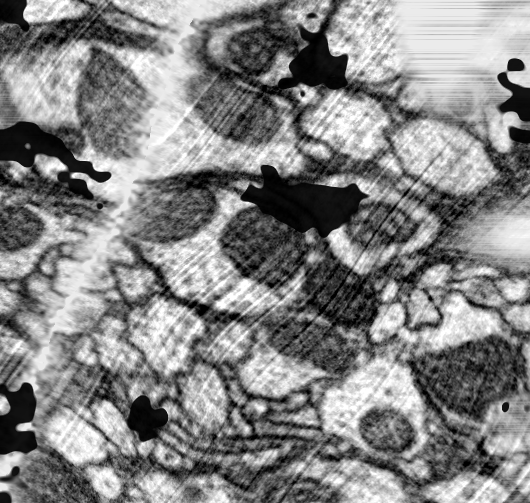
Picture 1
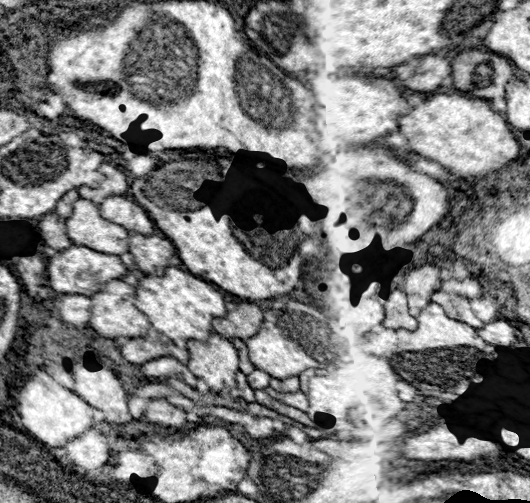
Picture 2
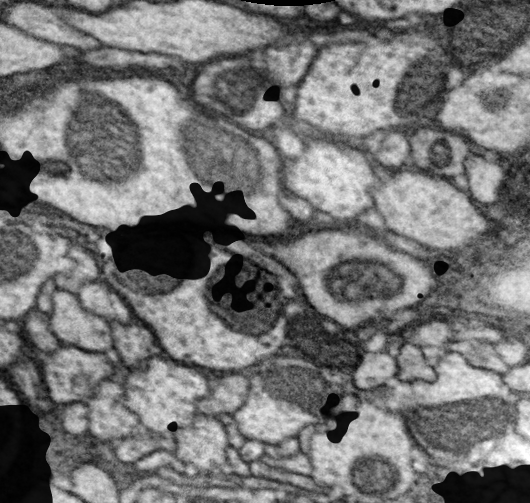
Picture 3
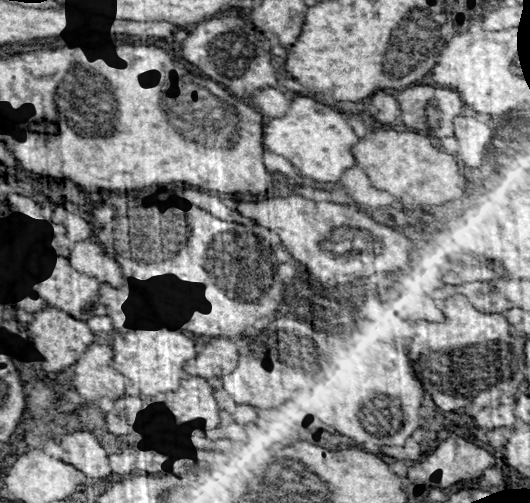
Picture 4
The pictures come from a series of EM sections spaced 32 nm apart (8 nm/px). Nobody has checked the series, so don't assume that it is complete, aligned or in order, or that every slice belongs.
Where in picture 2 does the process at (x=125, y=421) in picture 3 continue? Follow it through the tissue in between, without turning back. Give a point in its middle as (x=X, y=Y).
(x=113, y=315)

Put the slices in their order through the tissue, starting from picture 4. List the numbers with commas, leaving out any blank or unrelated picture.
4, 1, 3, 2

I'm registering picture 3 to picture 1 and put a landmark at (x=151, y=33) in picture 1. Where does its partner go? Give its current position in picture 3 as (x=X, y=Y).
(x=138, y=61)

